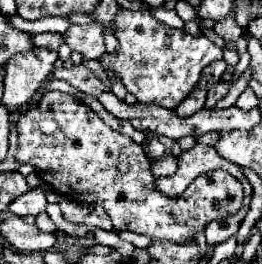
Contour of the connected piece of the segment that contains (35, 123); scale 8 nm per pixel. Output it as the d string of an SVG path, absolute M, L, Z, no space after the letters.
M48 91L36 107L18 117L16 127L16 161L20 165L32 165L40 179L64 199L100 205L108 213L114 231L126 229L150 239L182 243L186 239L194 239L196 233L204 231L212 219L226 217L242 207L242 185L226 171L200 175L188 191L178 197L158 193L150 173L150 159L142 145L112 131L86 103L72 95Z

